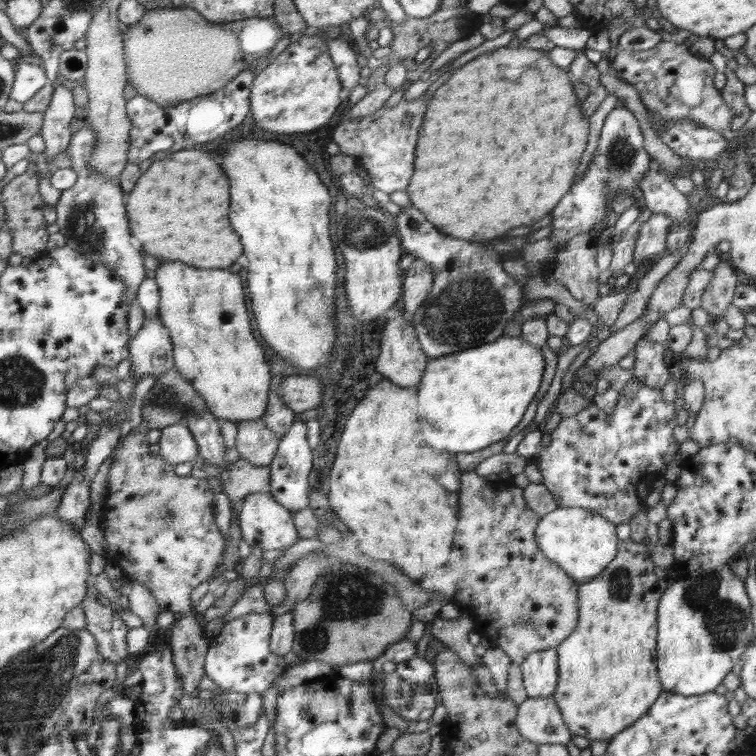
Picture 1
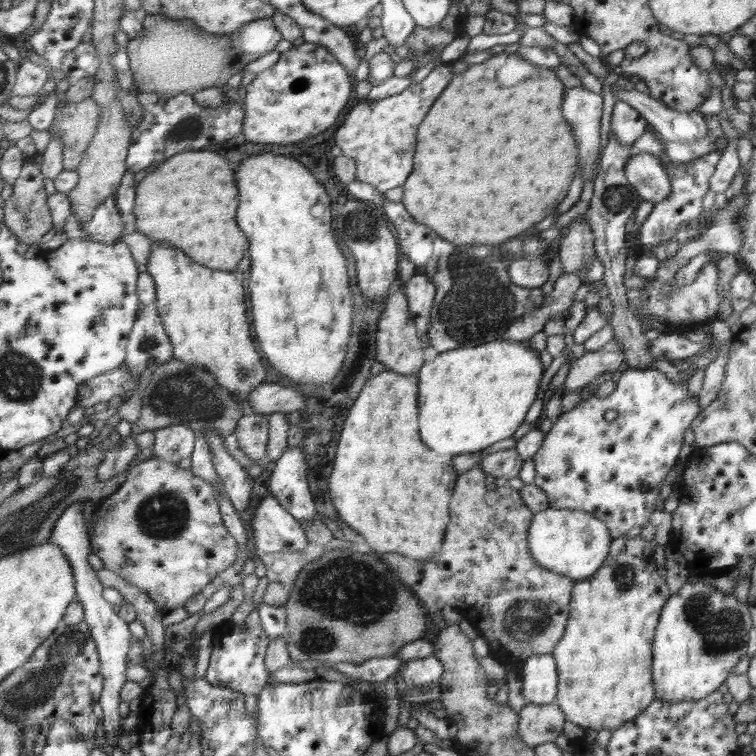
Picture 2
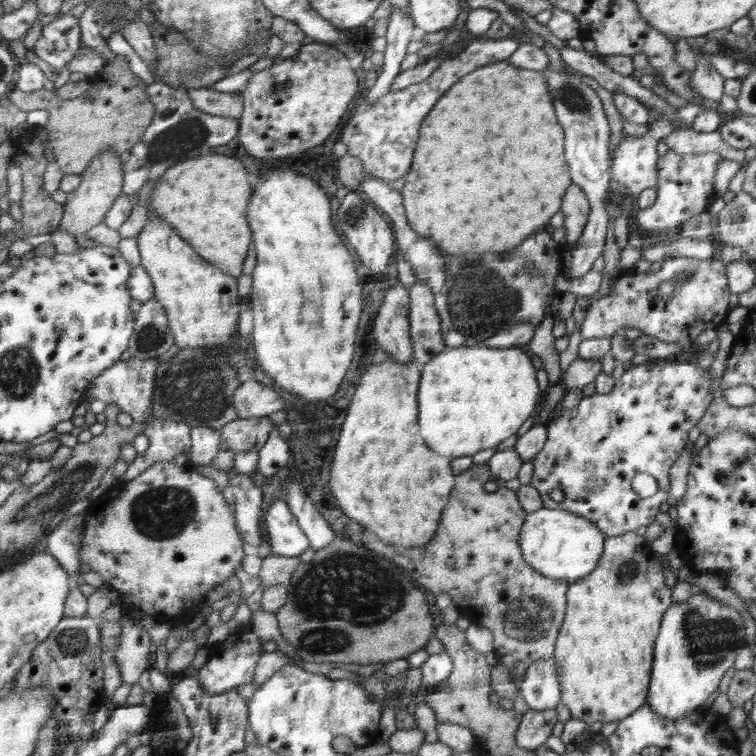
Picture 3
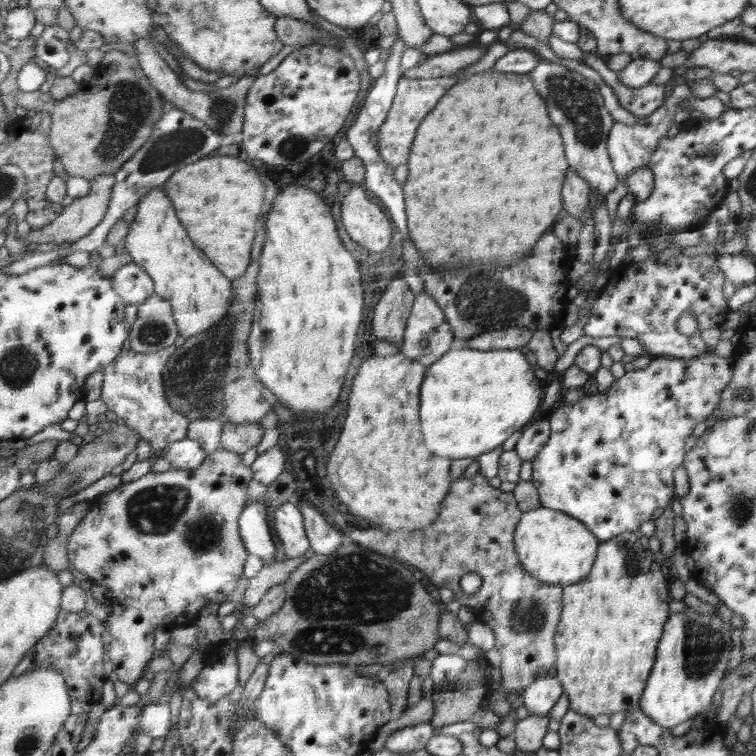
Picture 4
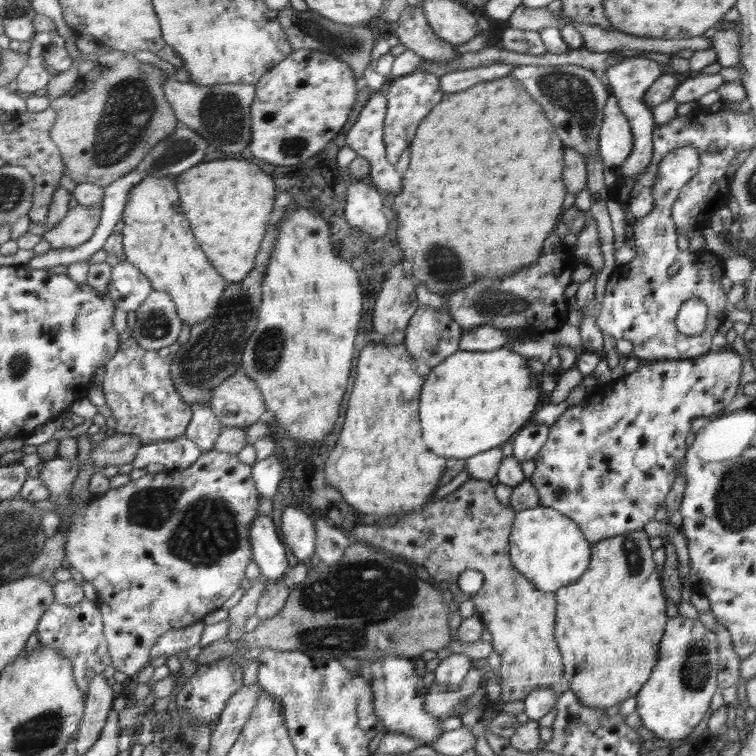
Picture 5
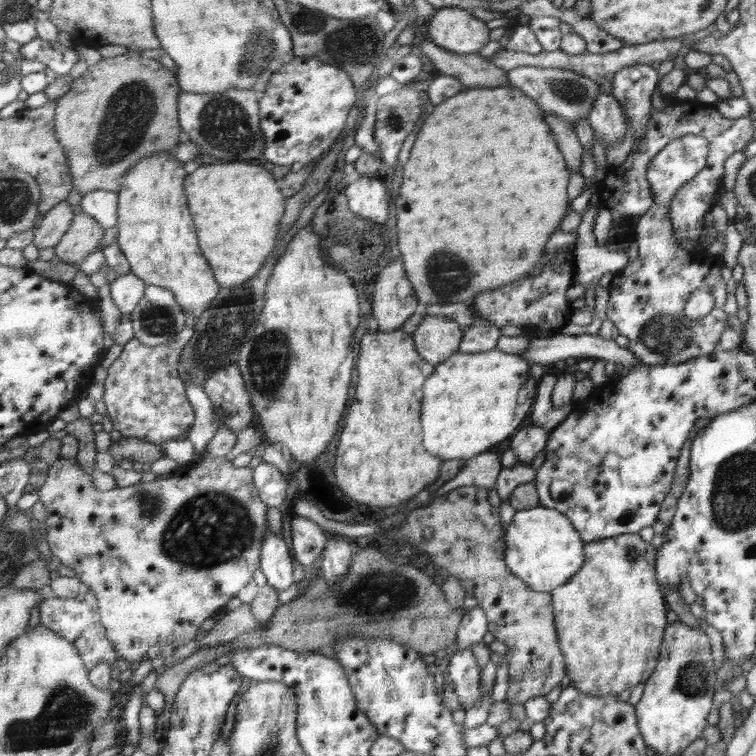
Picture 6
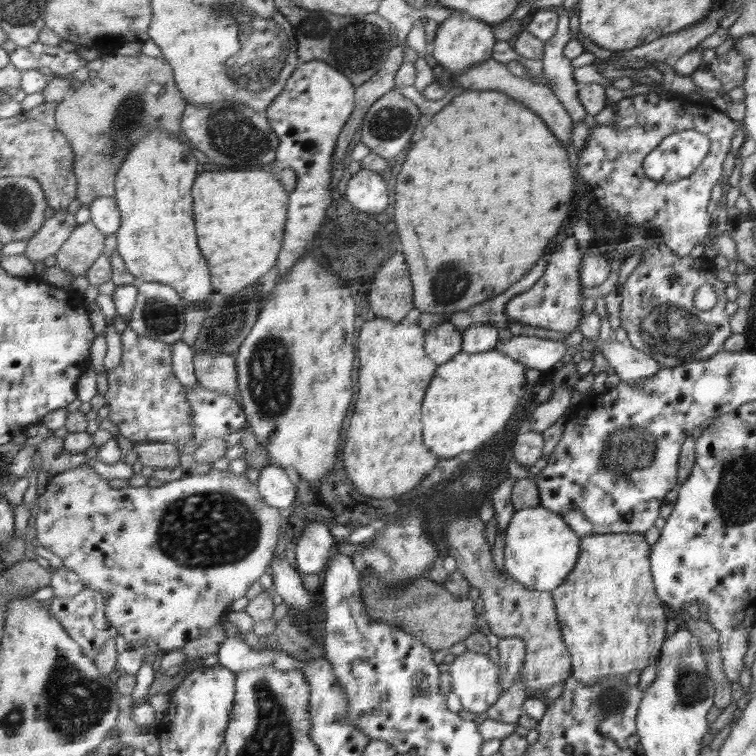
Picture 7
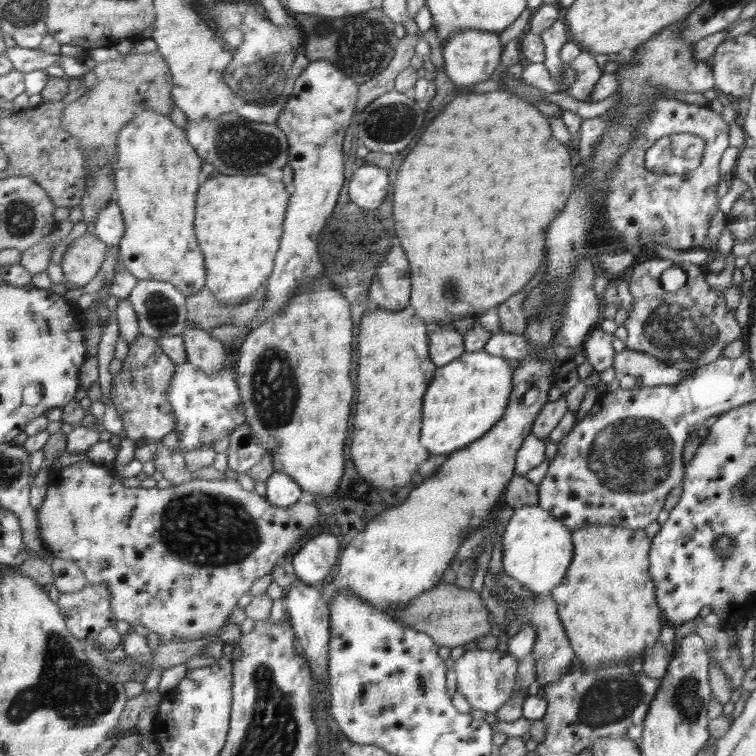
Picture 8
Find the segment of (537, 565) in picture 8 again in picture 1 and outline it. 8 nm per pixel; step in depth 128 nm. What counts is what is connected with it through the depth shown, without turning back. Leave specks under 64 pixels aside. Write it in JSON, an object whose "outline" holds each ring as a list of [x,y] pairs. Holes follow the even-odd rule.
{"outline":[[[558,507],[541,517],[537,542],[552,562],[565,570],[579,585],[596,578],[618,553],[616,524],[600,514],[580,507]]]}

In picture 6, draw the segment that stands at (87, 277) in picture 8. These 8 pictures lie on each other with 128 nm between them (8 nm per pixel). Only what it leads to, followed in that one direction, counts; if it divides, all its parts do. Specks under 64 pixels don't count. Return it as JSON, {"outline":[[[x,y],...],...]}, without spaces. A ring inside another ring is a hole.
{"outline":[[[89,215],[77,216],[72,229],[56,247],[56,257],[64,263],[78,267],[89,254],[99,249],[100,238],[104,236],[102,226]]]}

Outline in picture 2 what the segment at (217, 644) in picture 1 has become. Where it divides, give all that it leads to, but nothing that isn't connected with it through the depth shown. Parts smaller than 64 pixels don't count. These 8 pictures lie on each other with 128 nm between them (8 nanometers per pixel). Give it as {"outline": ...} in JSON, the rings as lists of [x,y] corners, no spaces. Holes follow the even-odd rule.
{"outline":[[[258,610],[250,613],[250,616],[241,624],[232,626],[228,634],[224,634],[216,646],[213,646],[208,669],[204,678],[218,688],[231,688],[246,695],[258,695],[269,684],[269,668],[265,664],[269,642],[268,634],[260,625]]]}

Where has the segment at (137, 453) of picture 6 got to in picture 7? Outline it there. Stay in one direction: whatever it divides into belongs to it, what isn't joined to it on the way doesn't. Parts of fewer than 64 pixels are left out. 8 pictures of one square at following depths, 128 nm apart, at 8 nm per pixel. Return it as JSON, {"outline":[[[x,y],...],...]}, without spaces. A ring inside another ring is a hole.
{"outline":[[[133,442],[133,452],[138,453],[138,464],[153,469],[174,468],[180,464],[177,445],[169,442]]]}

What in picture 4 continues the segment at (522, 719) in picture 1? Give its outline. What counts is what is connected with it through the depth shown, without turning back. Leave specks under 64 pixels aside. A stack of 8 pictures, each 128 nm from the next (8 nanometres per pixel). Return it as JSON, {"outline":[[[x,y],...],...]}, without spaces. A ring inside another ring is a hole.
{"outline":[[[529,715],[518,721],[514,732],[517,749],[535,752],[542,747],[542,740],[549,731],[548,721],[548,717],[544,715]]]}

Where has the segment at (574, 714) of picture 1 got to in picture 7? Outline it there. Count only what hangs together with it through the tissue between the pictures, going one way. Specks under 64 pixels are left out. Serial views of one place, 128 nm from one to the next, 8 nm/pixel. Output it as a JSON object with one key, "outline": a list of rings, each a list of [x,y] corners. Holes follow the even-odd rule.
{"outline":[[[592,534],[581,537],[581,556],[572,572],[566,577],[566,580],[558,586],[558,588],[551,591],[553,600],[556,605],[556,612],[560,616],[561,631],[564,635],[565,645],[572,653],[572,677],[576,677],[578,681],[586,685],[598,683],[606,677],[622,677],[626,678],[636,668],[642,670],[650,664],[656,664],[659,660],[660,648],[665,644],[666,634],[666,612],[660,604],[655,590],[655,584],[652,580],[651,564],[650,564],[650,544],[644,540],[644,534]]]}

